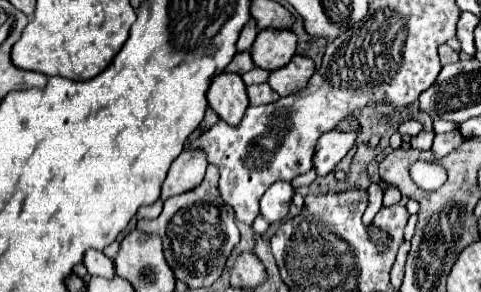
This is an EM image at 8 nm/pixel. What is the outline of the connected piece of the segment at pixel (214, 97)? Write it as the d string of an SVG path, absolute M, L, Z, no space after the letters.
M224 72L218 78L214 78L206 96L208 96L208 106L218 114L218 118L232 126L236 126L242 120L248 108L246 84L238 74Z

